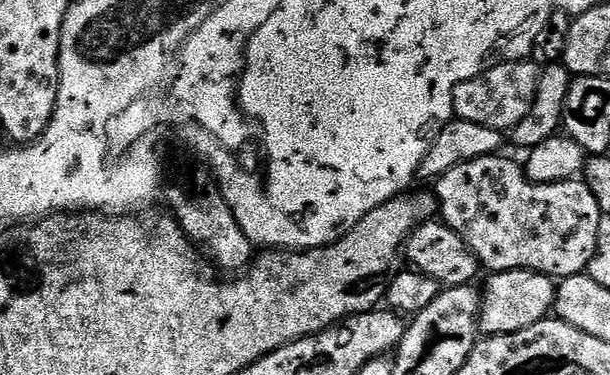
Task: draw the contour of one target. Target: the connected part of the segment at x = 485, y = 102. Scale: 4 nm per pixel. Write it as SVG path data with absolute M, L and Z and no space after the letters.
M529 58L501 63L468 81L454 87L454 115L475 125L484 125L503 133L513 132L534 104L538 92L539 64L530 63Z

